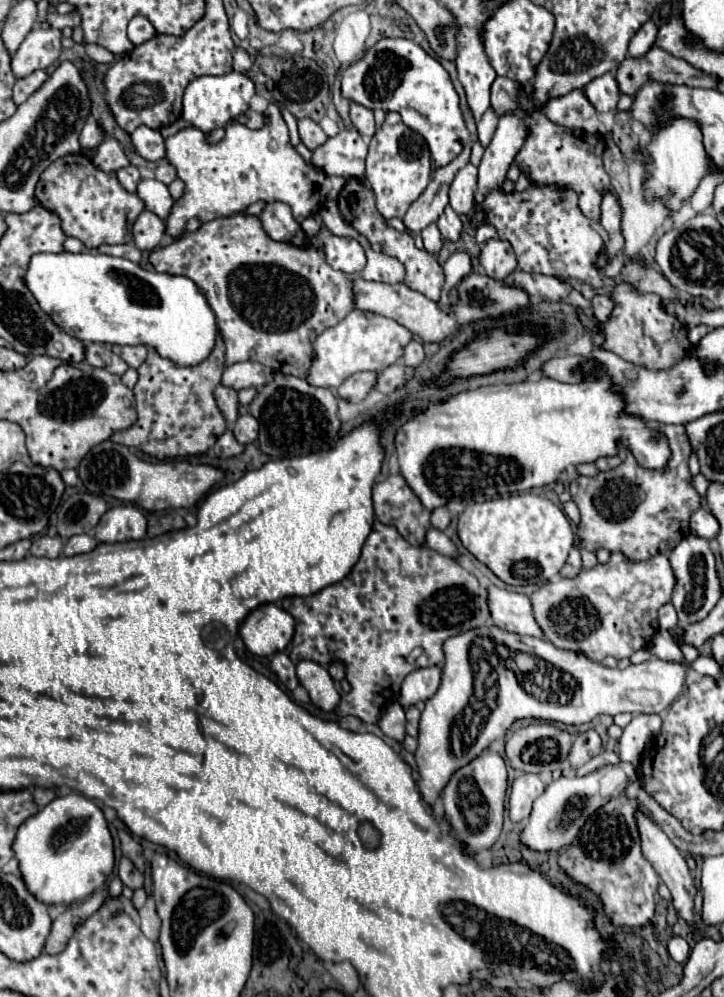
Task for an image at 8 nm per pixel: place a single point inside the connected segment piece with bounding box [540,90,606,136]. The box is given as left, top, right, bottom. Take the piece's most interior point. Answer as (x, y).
(573, 110)

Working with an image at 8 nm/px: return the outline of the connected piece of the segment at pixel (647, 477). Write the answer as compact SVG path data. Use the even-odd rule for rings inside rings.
M660 426L656 432L668 438L672 452L666 468L642 468L632 452L626 452L620 466L592 478L580 474L570 482L572 500L580 510L578 540L588 552L606 548L608 552L622 552L630 562L640 562L656 554L670 554L690 534L690 516L702 506L688 470L692 446L684 426Z

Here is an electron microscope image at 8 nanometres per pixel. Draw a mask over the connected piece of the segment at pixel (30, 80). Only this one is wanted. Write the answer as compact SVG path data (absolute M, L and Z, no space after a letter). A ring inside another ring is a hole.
M36 70L26 78L18 78L14 84L14 102L22 104L32 92L36 92L36 88L40 88L40 84L44 84L46 78L48 76L44 70Z

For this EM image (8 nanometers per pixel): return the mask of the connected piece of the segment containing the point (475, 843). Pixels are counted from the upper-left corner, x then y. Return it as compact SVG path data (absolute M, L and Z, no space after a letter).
M482 752L472 764L460 768L448 786L444 788L442 800L446 808L446 822L450 824L454 836L466 844L466 854L476 856L480 850L492 848L502 830L502 814L506 800L508 774L504 760L494 752Z

